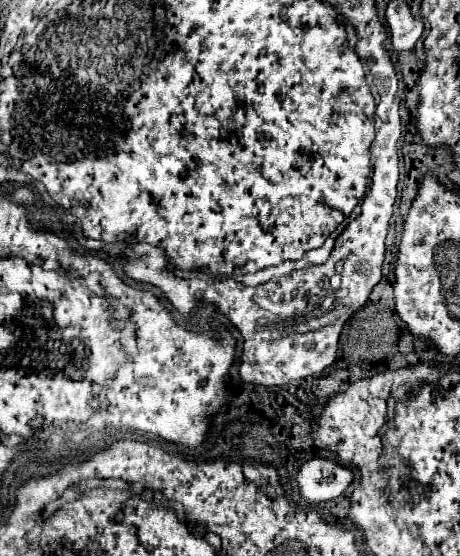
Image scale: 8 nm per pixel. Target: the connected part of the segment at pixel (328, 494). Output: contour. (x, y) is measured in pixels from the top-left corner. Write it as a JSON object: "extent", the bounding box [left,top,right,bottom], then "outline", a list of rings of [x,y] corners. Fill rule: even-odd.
{"extent":[297,458,353,502],"outline":[[[313,458],[305,462],[297,472],[297,486],[307,502],[333,500],[345,492],[353,474],[333,460]]]}

